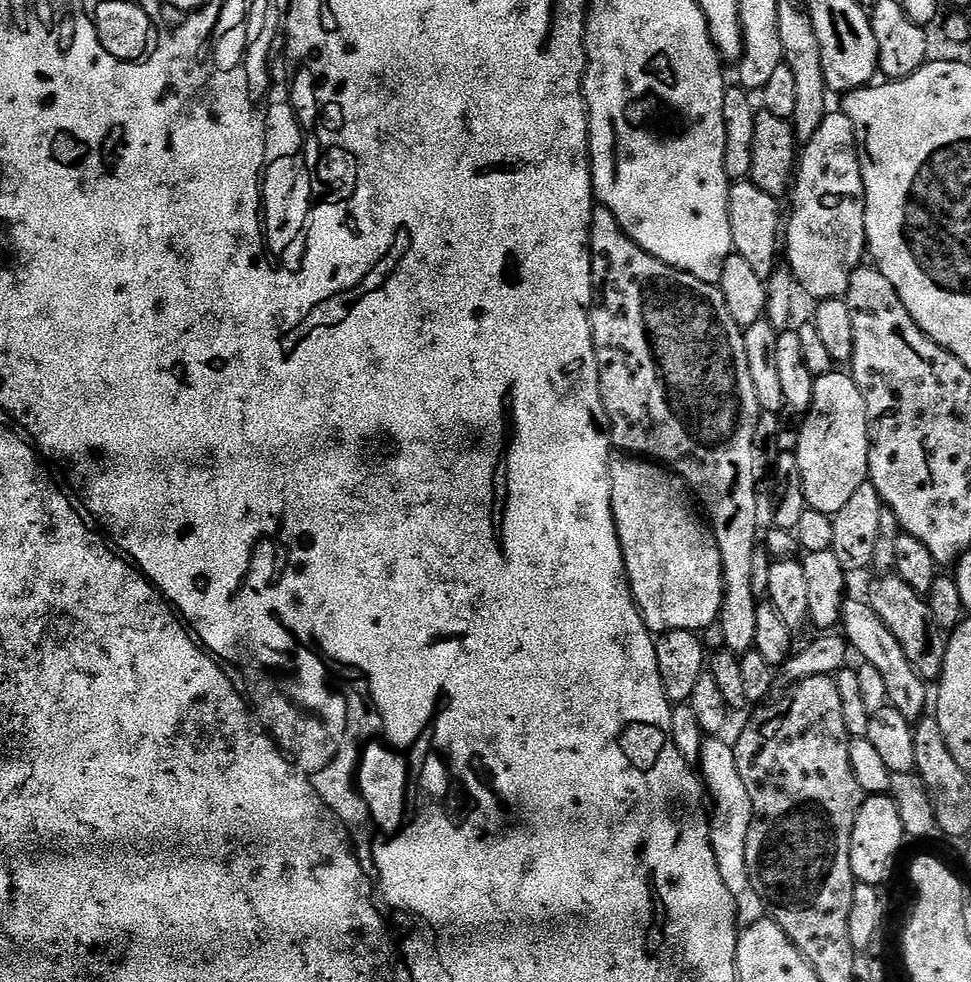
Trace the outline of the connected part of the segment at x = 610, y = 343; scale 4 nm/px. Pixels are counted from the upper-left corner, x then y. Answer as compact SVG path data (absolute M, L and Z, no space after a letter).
M596 206L592 209L590 254L592 255L592 307L588 309L588 321L594 342L594 354L598 362L600 393L604 403L606 428L610 433L611 447L667 466L690 489L691 495L698 501L703 515L710 521L712 535L718 542L718 554L722 556L724 597L720 607L718 629L720 628L720 636L724 639L723 647L727 651L737 654L751 652L755 649L758 598L750 586L750 565L754 563L754 550L758 546L756 531L760 528L760 512L756 509L756 447L758 447L756 427L762 413L758 402L758 390L754 390L754 378L750 378L750 362L746 362L744 333L736 325L734 318L730 318L730 310L726 310L724 295L721 294L717 285L707 284L694 278L688 272L672 268L669 264L663 264L661 260L654 258L646 250L642 250L624 233L622 226L618 226L614 214L610 214L610 210L603 206Z

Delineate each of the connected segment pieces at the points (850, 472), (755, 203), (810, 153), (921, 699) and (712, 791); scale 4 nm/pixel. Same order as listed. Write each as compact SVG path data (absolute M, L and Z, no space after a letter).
M833 370L825 376L815 377L814 398L803 420L804 425L799 425L798 428L800 437L795 453L804 487L804 502L807 507L833 517L838 510L842 510L842 506L846 506L846 501L854 495L854 490L858 490L858 486L862 486L868 480L866 402L847 371Z
M751 179L737 180L728 189L728 213L730 214L730 234L735 255L746 258L746 263L753 268L765 282L772 277L778 267L778 261L782 256L782 216L780 220L781 201L775 196L766 194L766 190L758 190Z
M842 110L829 111L825 116L822 126L818 126L818 130L814 130L814 138L810 138L810 142L803 145L802 151L798 156L798 171L794 177L794 187L790 192L790 201L792 200L792 217L786 220L786 261L787 267L790 269L801 293L804 292L808 296L813 296L813 301L822 300L839 300L847 297L848 283L854 274L854 270L861 267L862 261L866 256L866 214L864 213L864 179L862 178L862 170L860 169L860 155L856 152L856 139L854 138L854 126L850 122L850 118Z
M845 599L844 608L840 612L840 624L842 625L842 635L850 645L853 653L860 655L863 663L874 666L878 669L878 674L886 678L886 694L891 707L898 710L898 714L909 718L919 718L929 711L930 692L929 685L910 666L910 658L902 651L902 646L898 646L898 638L886 630L886 622L874 614L874 610L868 604L867 599L852 600Z
M724 738L705 739L700 751L698 772L710 797L708 829L714 858L718 858L718 870L722 873L722 880L726 882L726 890L730 890L734 898L736 923L741 929L746 929L754 922L765 919L766 905L762 902L758 890L754 890L754 882L750 882L750 870L746 866L746 834L750 834L752 821L750 790L746 790L746 782L742 782L735 747L720 739Z

